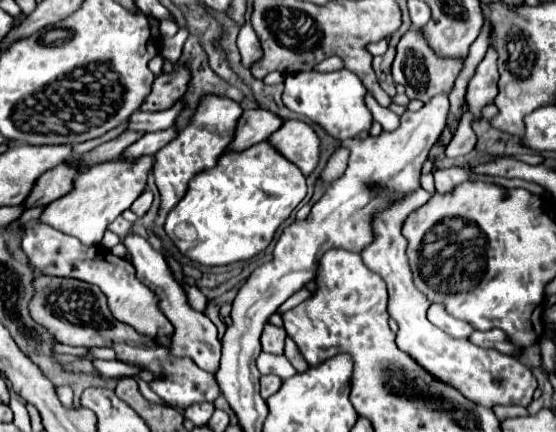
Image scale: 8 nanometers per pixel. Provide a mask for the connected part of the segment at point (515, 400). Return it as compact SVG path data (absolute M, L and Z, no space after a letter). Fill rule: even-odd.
M419 188L419 190L413 190L411 194L405 194L403 198L397 198L385 210L375 212L373 222L371 222L373 242L361 250L361 258L363 258L365 266L371 268L373 272L377 272L387 282L389 314L399 324L397 346L401 350L405 350L407 354L411 354L427 372L431 372L439 380L449 382L451 386L461 390L461 394L465 394L469 400L473 400L477 404L483 404L487 408L491 408L495 404L529 406L533 400L533 392L537 388L537 380L535 380L533 372L527 370L527 366L523 366L515 356L507 356L497 350L479 348L479 346L471 344L467 338L455 340L427 320L429 302L427 302L427 298L423 298L423 294L419 294L419 290L413 284L411 270L409 270L407 256L405 256L407 240L401 236L401 226L403 226L405 218L413 210L421 208L429 198L431 198L431 194L425 192L423 188ZM497 376L501 378L499 384L493 382L493 378L497 378Z

